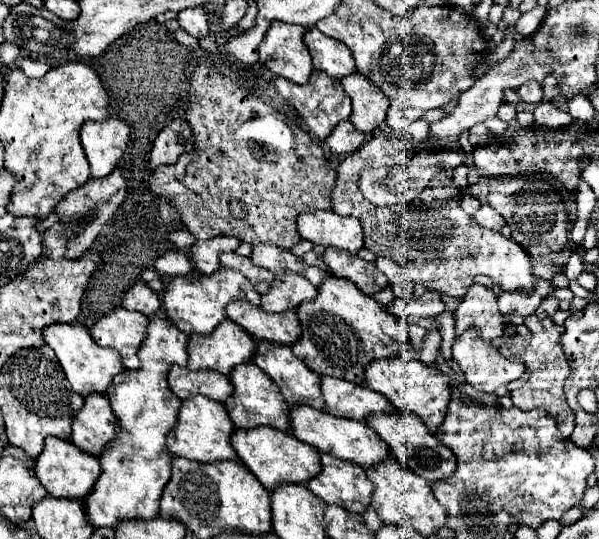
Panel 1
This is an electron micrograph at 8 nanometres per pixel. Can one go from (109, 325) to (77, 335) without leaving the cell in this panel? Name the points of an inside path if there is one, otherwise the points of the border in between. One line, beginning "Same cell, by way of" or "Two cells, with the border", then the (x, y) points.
Two cells, with the border (89, 329), (91, 337), (100, 346), (113, 348), (114, 350), (117, 350), (117, 353), (120, 353), (121, 361), (125, 369)

